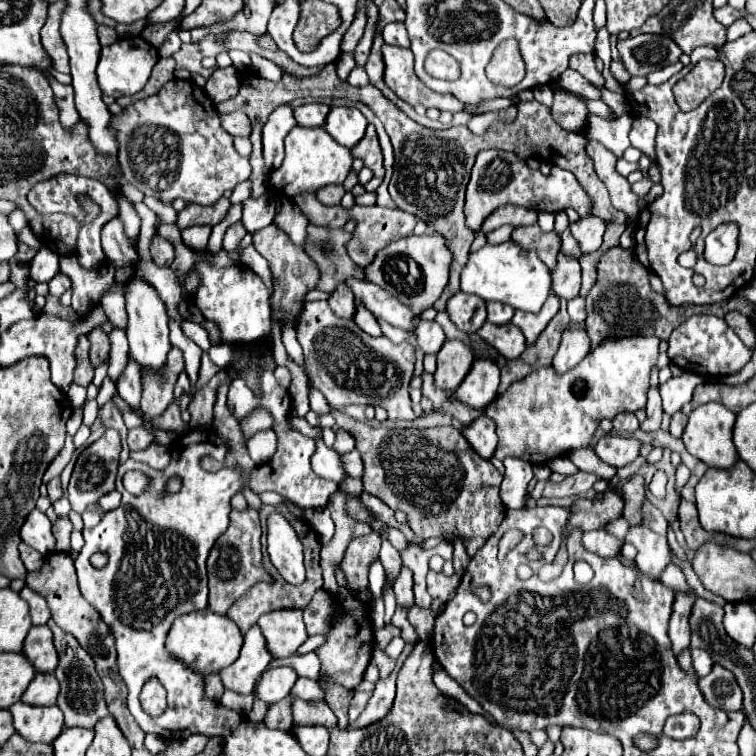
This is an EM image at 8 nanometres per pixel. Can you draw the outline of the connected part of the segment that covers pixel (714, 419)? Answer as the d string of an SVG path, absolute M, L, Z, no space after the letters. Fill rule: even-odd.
M710 402L710 406L700 406L688 416L688 422L682 434L683 443L692 456L702 460L706 466L714 468L732 468L738 462L736 448L732 444L732 426L736 414L724 408L724 404Z

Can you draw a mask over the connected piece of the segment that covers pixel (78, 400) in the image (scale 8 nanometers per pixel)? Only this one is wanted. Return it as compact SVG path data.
M72 382L70 390L68 390L68 399L73 408L80 408L84 404L84 400L86 400L86 388Z

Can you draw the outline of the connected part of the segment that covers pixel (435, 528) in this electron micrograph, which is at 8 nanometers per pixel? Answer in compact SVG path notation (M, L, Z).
M332 410L338 428L350 432L364 462L364 492L380 498L392 510L406 514L408 526L423 538L442 536L448 542L462 538L468 556L474 556L484 540L504 520L506 506L500 500L502 474L490 460L478 456L460 430L452 426L426 430L372 428Z

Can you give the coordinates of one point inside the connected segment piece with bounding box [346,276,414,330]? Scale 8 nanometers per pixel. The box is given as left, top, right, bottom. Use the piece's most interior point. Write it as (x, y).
(382, 304)

